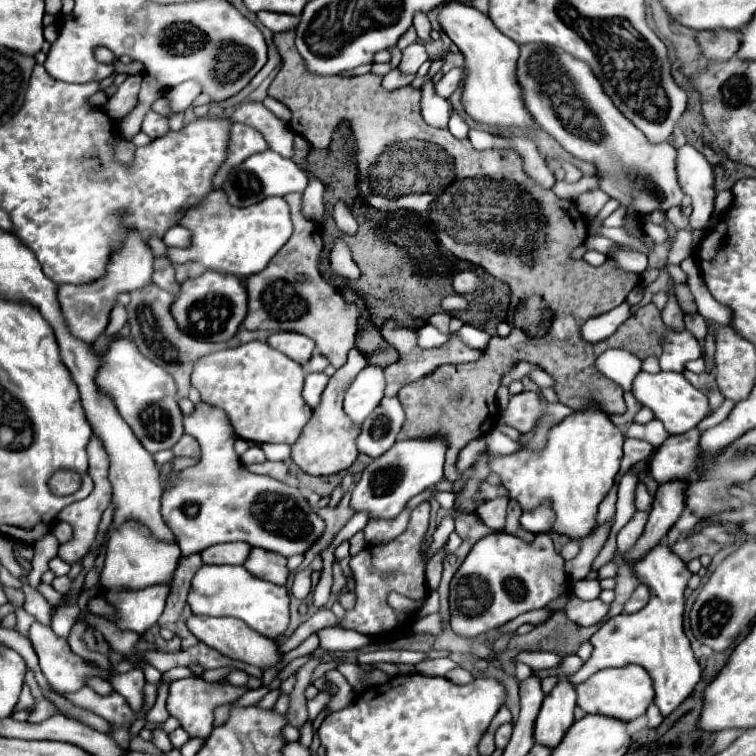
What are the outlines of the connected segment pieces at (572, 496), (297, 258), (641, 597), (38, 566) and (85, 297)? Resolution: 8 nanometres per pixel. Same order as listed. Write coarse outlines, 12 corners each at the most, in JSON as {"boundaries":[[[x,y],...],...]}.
{"boundaries":[[[578,411],[544,449],[496,455],[522,511],[550,503],[550,531],[578,541],[620,469],[624,435]],[[284,195],[294,233],[246,277],[246,329],[296,331],[338,369],[358,309],[322,279],[320,231]],[[640,585],[630,601],[626,613],[640,611],[650,601],[650,591]],[[46,533],[34,543],[30,585],[40,583],[48,561],[58,553],[58,539]],[[130,233],[108,273],[60,285],[70,331],[84,343],[106,329],[118,295],[152,283],[152,249]]]}

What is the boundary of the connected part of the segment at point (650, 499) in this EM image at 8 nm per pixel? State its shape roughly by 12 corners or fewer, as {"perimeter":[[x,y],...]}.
{"perimeter":[[644,483],[636,487],[638,511],[652,511],[654,495]]}

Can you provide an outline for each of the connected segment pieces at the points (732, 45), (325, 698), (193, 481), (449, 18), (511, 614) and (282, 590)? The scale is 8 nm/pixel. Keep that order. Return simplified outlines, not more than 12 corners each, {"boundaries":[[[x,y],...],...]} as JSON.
{"boundaries":[[[700,31],[698,43],[708,59],[732,59],[740,31]],[[328,693],[307,701],[307,722],[312,722],[330,701]],[[224,409],[184,416],[202,459],[170,473],[182,557],[244,541],[304,555],[326,525],[300,489],[238,465]],[[460,1],[440,29],[466,57],[464,109],[534,127],[516,79],[520,45]],[[548,535],[480,539],[450,583],[450,627],[478,637],[566,595]],[[202,565],[194,615],[236,617],[264,637],[288,627],[286,587],[242,565]]]}

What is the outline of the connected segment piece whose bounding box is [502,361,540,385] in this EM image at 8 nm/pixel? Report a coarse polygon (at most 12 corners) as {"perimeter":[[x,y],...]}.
{"perimeter":[[530,363],[514,365],[504,375],[502,385],[510,385],[514,379],[522,379],[540,367]]}

